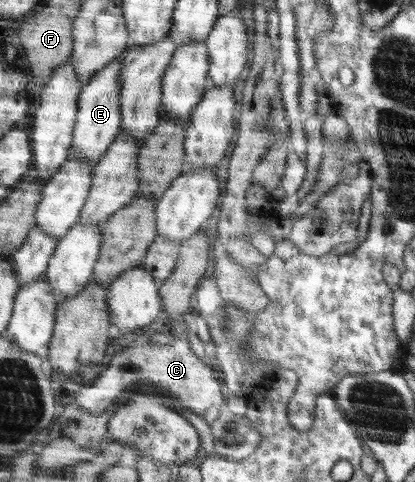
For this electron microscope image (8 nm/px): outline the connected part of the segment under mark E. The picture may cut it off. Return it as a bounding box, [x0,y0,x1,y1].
[70,44,133,166]

